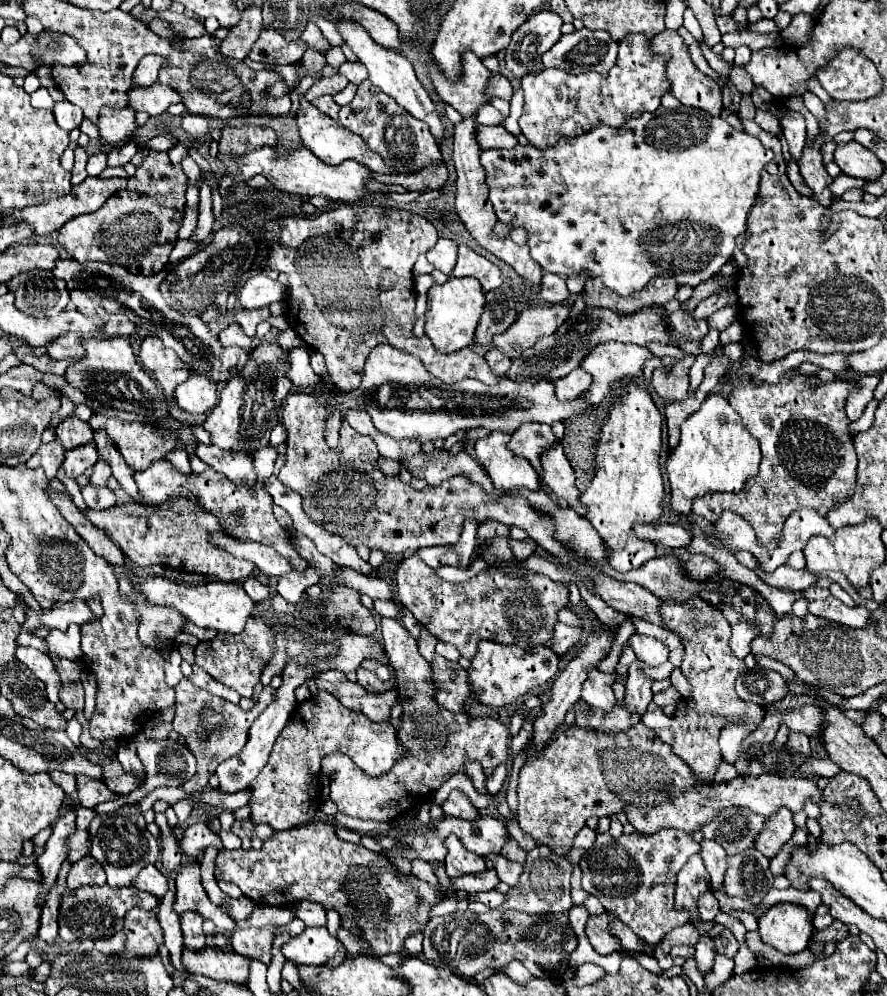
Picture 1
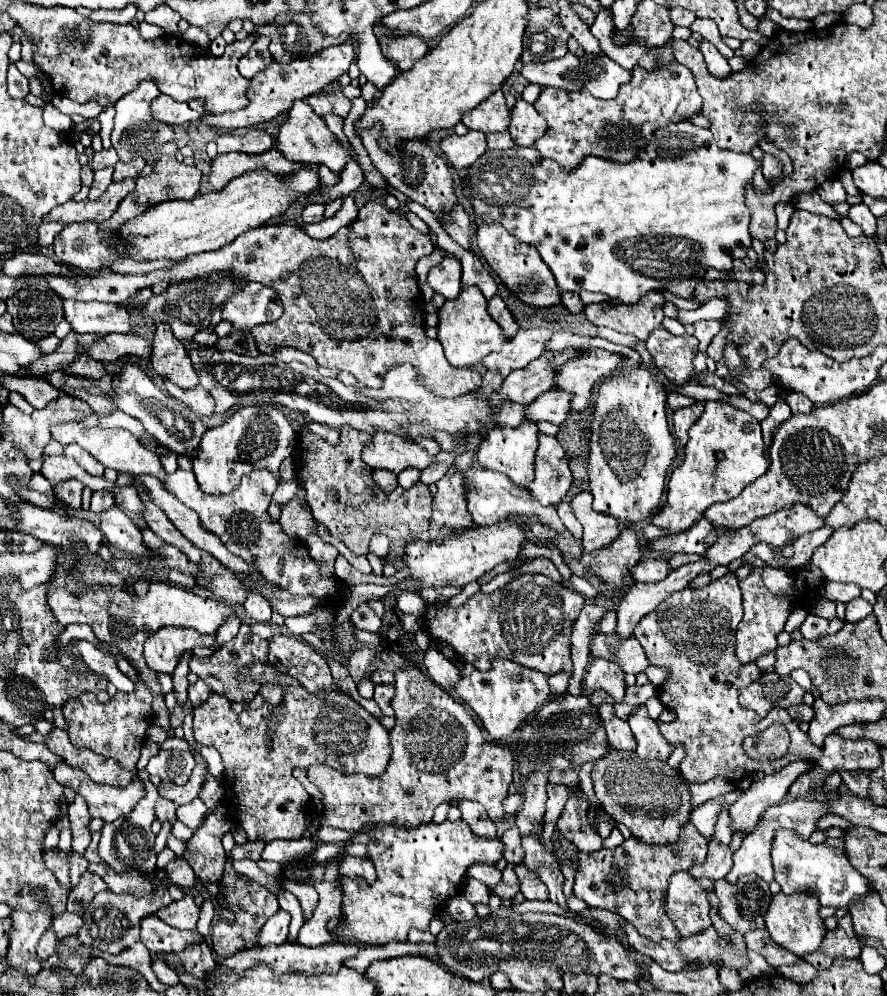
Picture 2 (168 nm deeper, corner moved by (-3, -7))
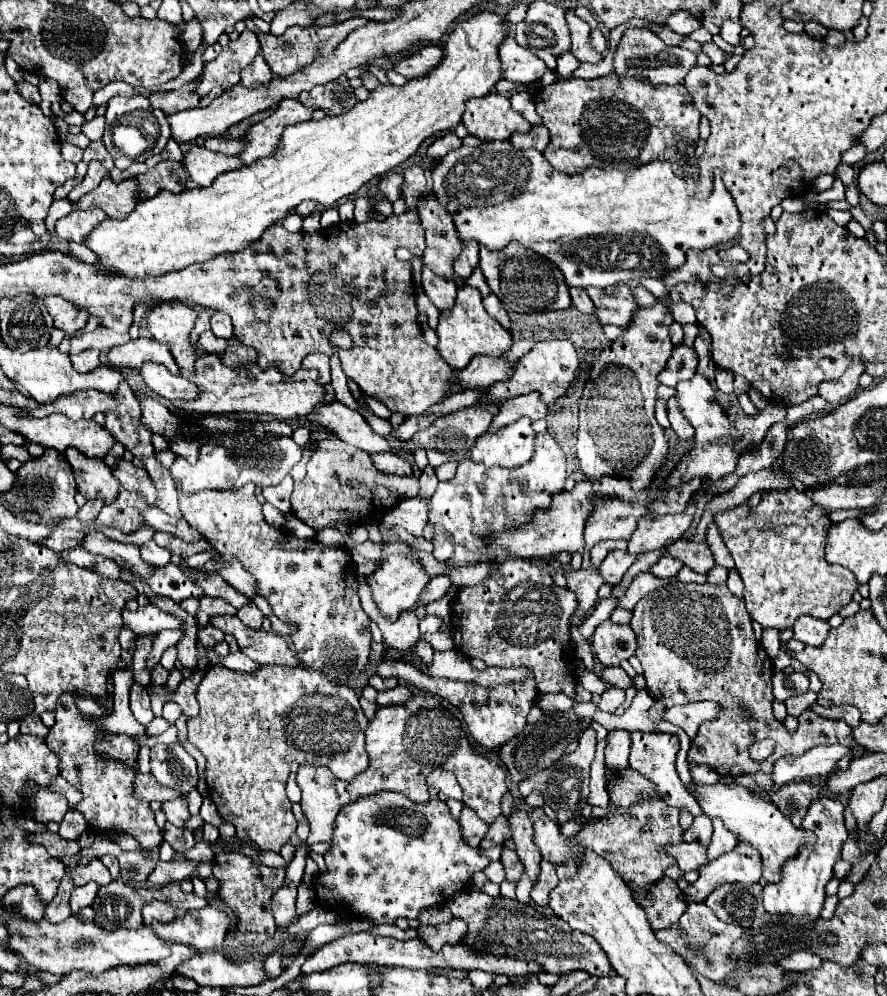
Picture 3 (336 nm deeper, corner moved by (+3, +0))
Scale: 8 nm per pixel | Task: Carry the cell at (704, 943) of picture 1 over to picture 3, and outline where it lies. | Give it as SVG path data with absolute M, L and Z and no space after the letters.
M663 877L663 881L647 889L635 887L633 893L635 901L645 909L653 931L677 923L681 913L685 913L687 909L685 895L679 891L677 881L673 881L671 877Z

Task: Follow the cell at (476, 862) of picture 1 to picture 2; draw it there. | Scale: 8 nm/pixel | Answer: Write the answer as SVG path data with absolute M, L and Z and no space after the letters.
M475 864L475 868L471 868L469 872L469 878L477 878L487 888L495 888L501 880L501 870L497 870L495 866L487 866L487 864Z

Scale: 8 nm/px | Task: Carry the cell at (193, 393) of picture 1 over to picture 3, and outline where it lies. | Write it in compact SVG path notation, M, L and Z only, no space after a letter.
M145 363L141 367L141 375L143 375L147 387L163 399L193 401L193 397L197 397L197 387L189 379L169 373L169 369L165 365Z

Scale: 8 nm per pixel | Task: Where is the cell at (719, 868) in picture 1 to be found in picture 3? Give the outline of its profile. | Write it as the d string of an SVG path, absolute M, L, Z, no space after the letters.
M677 843L669 845L663 849L665 853L673 855L677 859L677 867L687 873L687 871L699 871L701 865L709 863L707 857L707 847L701 843Z

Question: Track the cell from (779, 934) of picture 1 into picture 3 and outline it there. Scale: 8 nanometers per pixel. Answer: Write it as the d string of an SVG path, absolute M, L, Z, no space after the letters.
M825 797L813 801L801 827L813 831L817 835L817 843L813 849L803 849L799 857L785 863L779 883L769 883L763 889L763 903L769 915L797 915L797 917L809 917L811 921L819 919L819 913L823 909L823 899L825 899L823 897L825 885L833 877L833 865L841 855L843 841L849 837L849 831L843 821L843 809L845 809L843 803L837 799Z

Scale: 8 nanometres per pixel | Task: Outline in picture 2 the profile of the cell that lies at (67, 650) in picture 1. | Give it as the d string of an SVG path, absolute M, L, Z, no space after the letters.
M75 640L73 642L75 648L79 650L79 654L83 656L85 664L97 672L97 674L103 674L107 676L107 680L111 684L117 686L119 692L135 692L135 682L129 680L119 668L117 668L117 662L111 654L105 654L103 650L95 648L91 642L85 642L85 640Z

